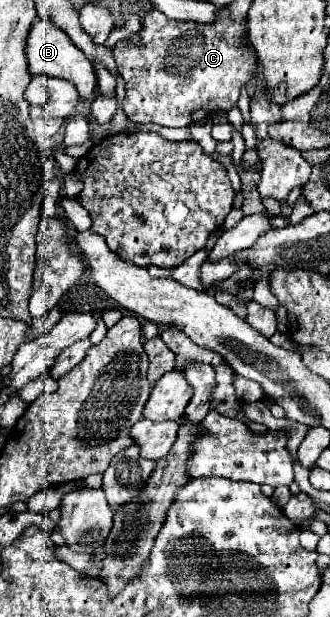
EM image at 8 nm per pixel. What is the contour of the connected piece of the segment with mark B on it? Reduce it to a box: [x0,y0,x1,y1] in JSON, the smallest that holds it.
[26,19,96,99]

